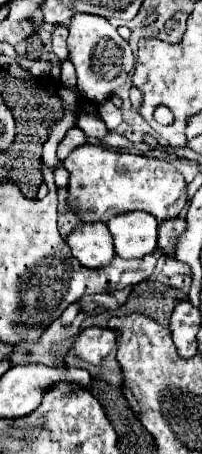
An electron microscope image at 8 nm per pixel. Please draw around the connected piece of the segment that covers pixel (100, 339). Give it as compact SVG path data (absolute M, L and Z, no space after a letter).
M90 327L84 329L80 335L70 339L74 353L82 357L88 363L100 365L102 359L110 353L110 349L116 345L116 333L112 329L98 329Z

